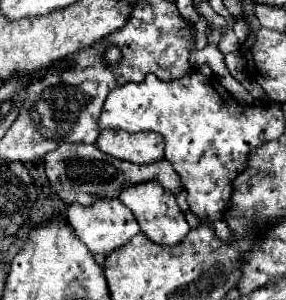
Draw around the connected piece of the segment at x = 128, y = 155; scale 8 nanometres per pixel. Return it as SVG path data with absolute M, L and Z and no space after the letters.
M106 130L96 140L96 146L114 158L136 162L136 164L150 164L164 158L164 138L162 134L154 134L154 132L116 134Z

